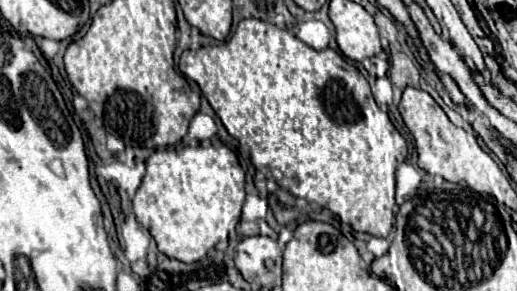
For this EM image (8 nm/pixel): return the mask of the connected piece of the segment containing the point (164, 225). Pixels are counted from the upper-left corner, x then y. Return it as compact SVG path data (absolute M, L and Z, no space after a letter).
M216 140L208 147L199 145L157 149L146 160L146 174L132 200L134 214L136 214L136 220L144 228L148 228L150 234L154 236L158 250L164 252L168 258L176 258L186 264L198 262L218 242L228 240L230 230L234 230L236 224L240 222L240 210L246 196L244 170L236 154L225 145L219 144L222 144L220 140Z

